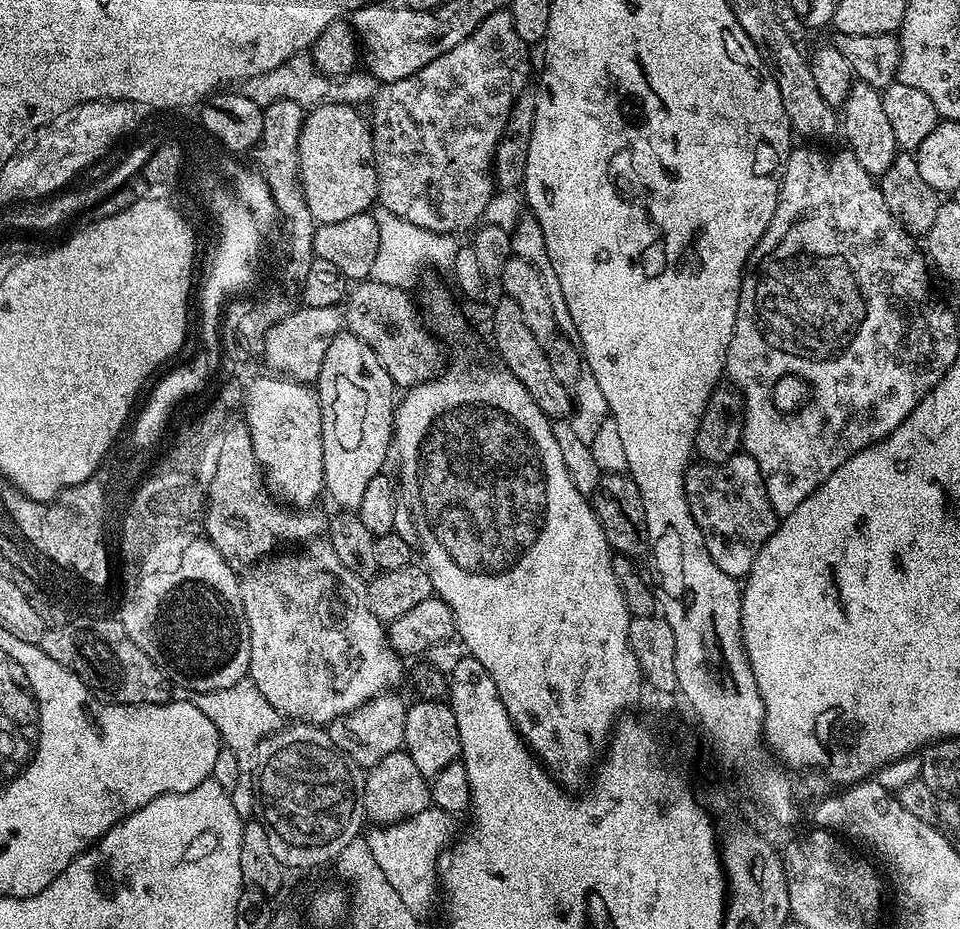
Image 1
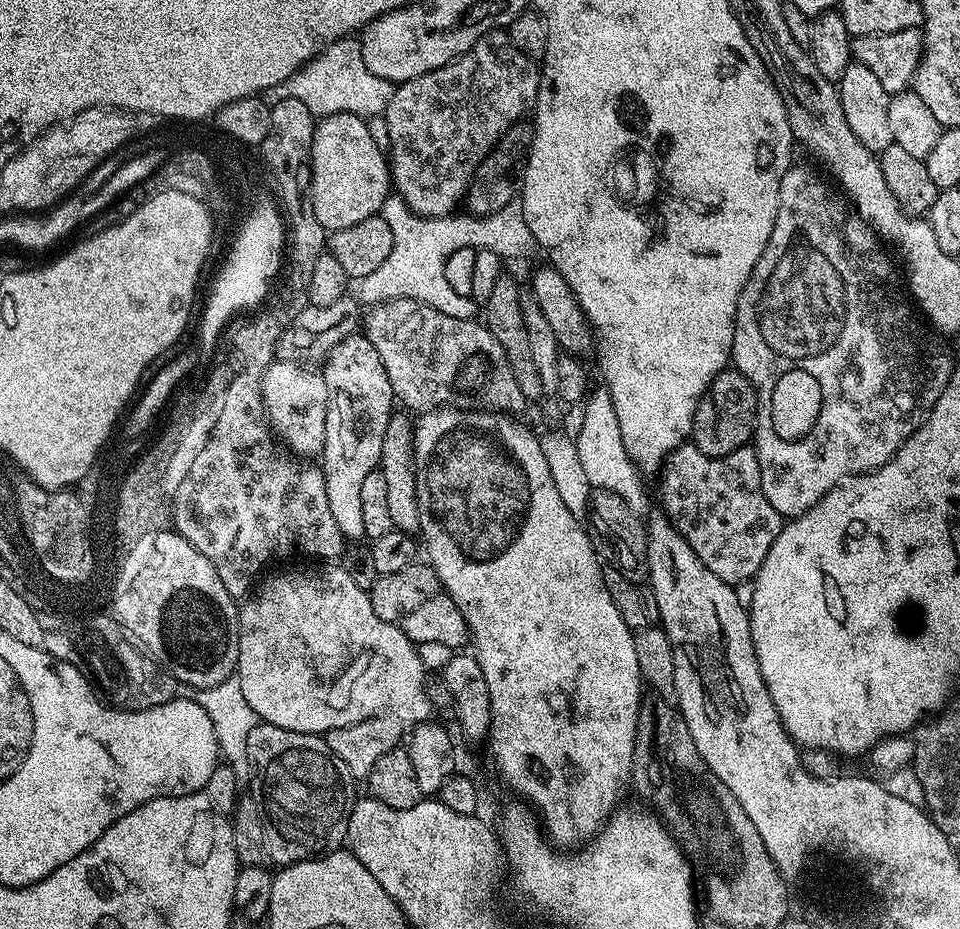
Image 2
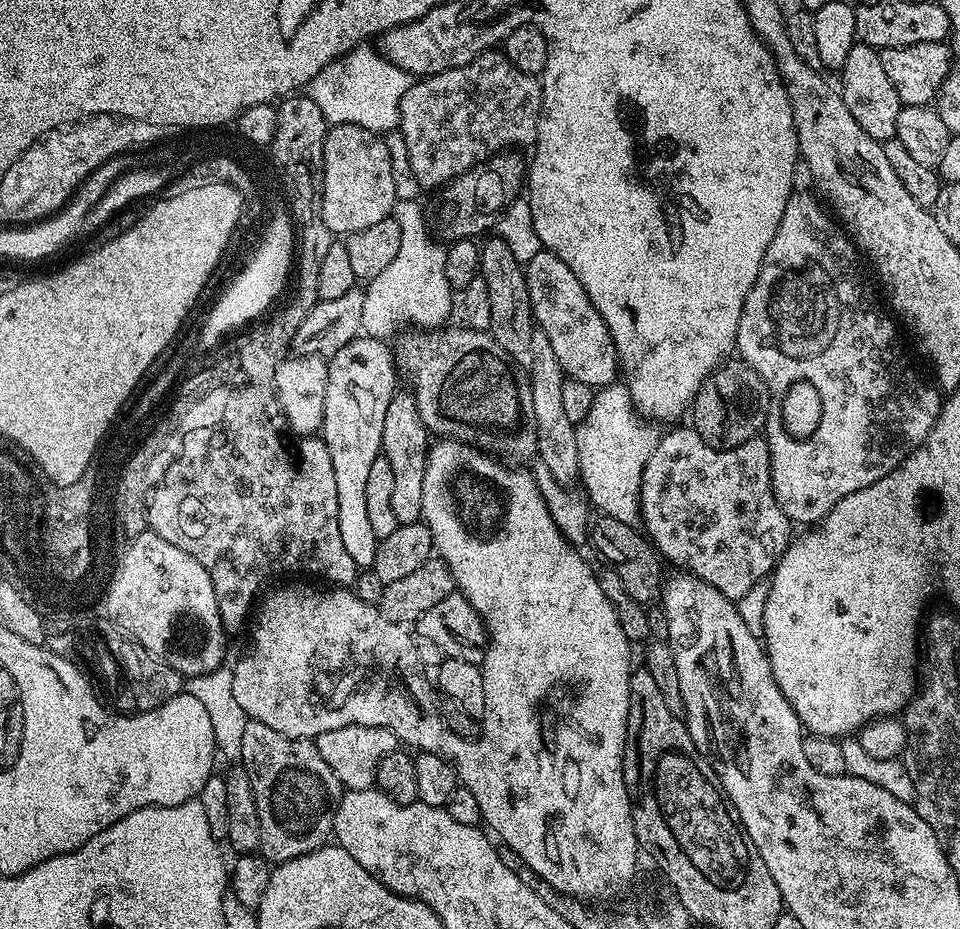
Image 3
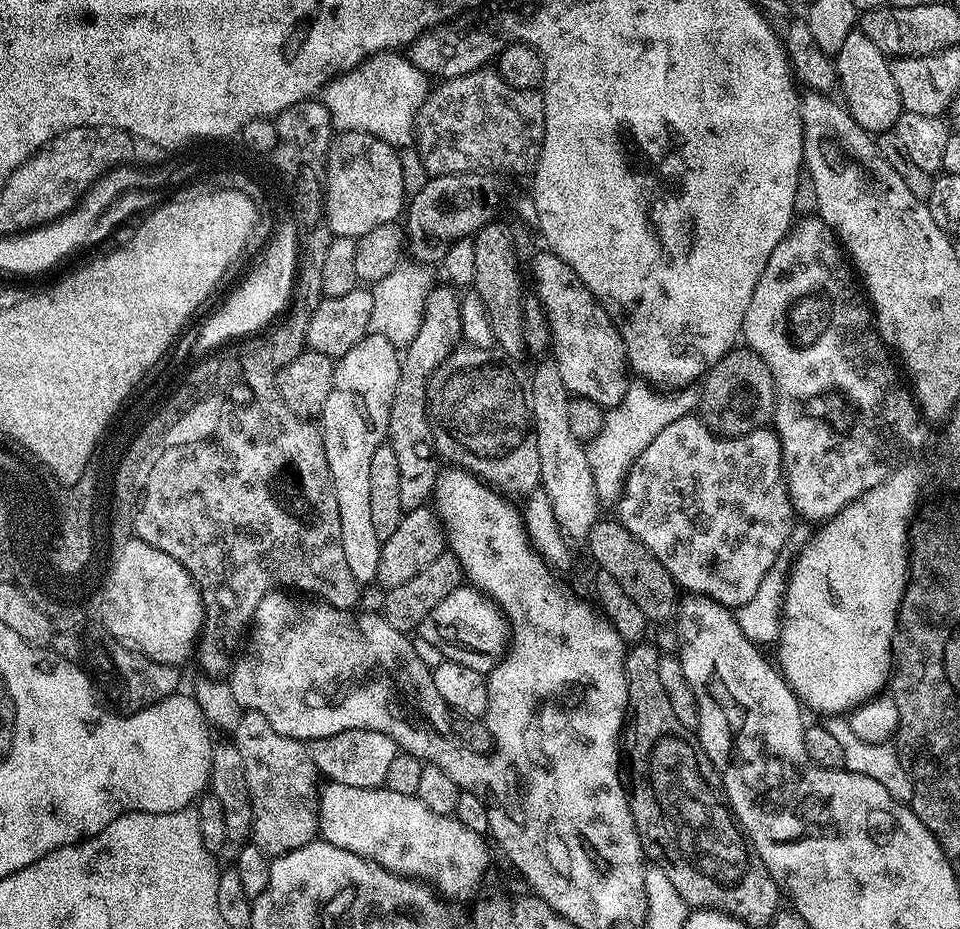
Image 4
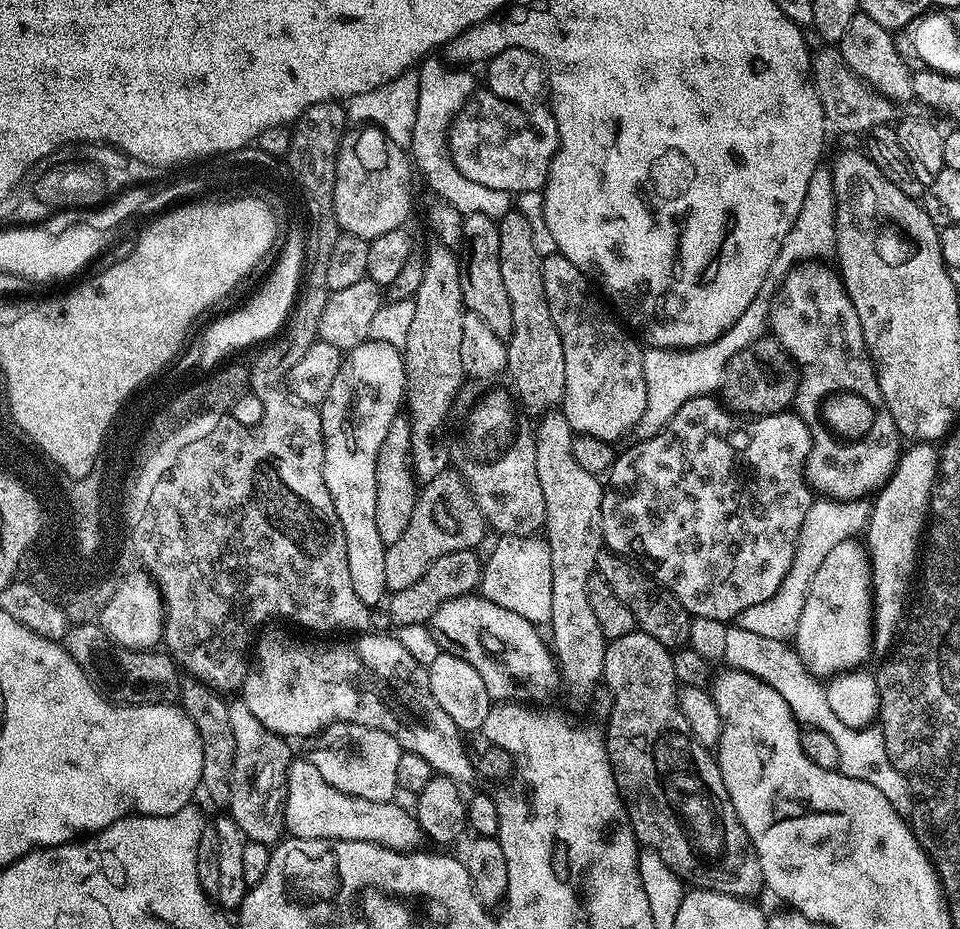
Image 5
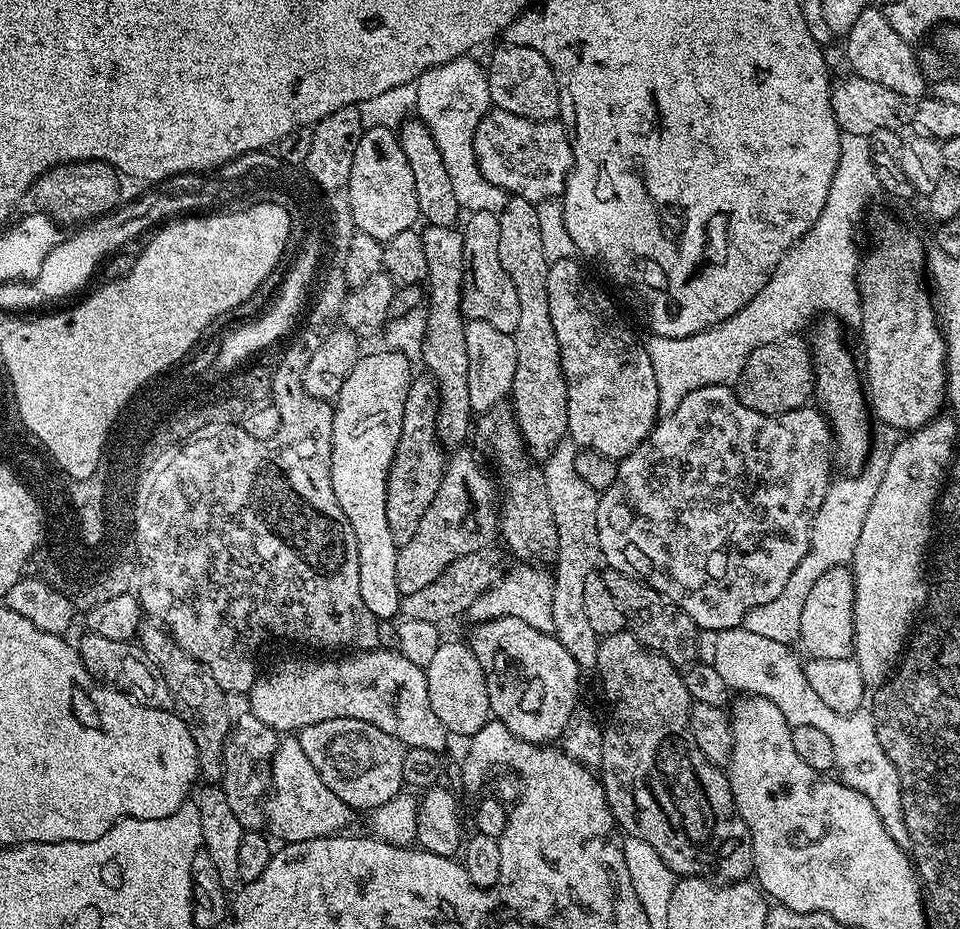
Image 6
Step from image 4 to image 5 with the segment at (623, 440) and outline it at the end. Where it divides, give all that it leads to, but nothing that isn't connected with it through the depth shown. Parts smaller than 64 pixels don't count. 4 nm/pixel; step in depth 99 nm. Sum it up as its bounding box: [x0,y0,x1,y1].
[634,295,770,440]

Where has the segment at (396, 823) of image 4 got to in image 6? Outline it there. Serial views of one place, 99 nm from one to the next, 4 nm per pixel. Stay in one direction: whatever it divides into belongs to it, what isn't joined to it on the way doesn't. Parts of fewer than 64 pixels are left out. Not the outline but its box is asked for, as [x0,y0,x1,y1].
[266,734,354,844]

